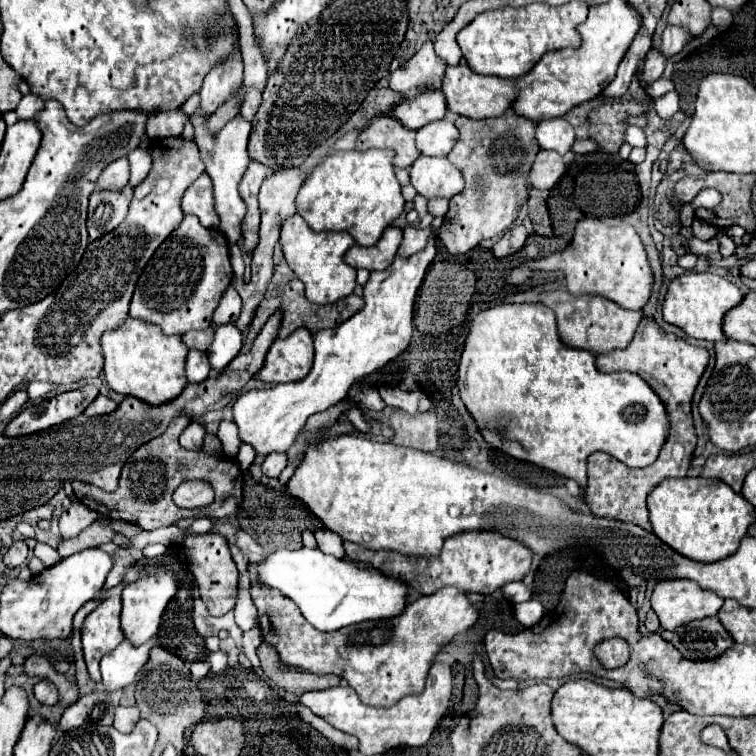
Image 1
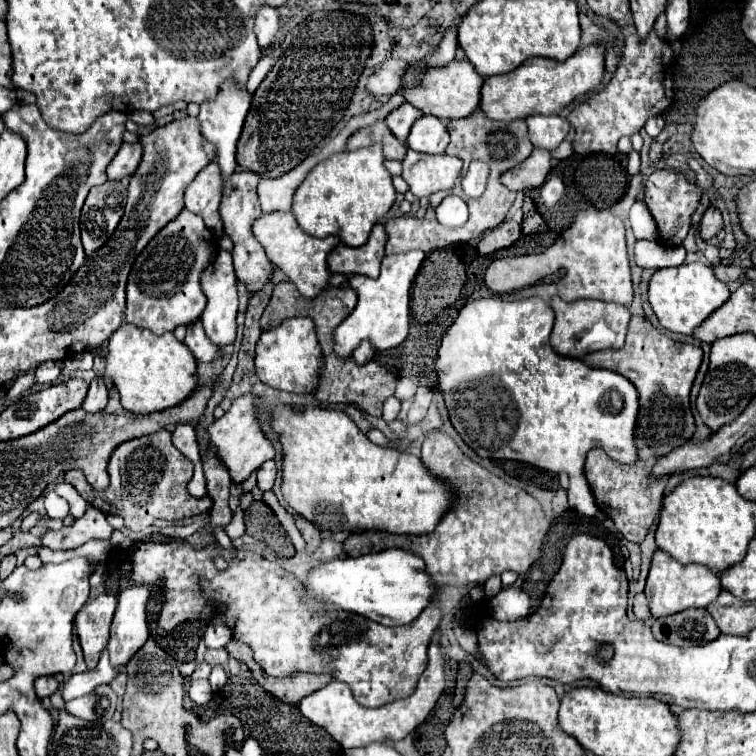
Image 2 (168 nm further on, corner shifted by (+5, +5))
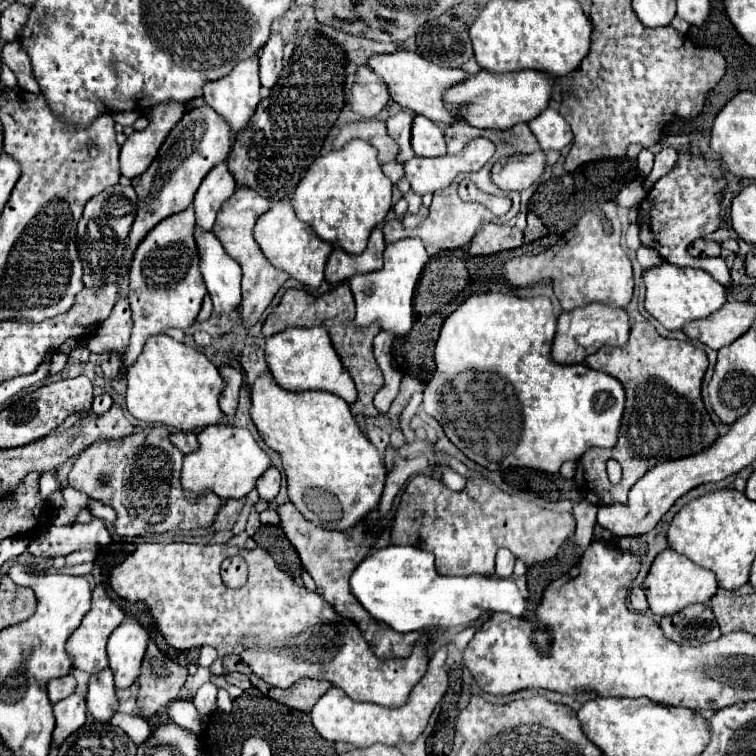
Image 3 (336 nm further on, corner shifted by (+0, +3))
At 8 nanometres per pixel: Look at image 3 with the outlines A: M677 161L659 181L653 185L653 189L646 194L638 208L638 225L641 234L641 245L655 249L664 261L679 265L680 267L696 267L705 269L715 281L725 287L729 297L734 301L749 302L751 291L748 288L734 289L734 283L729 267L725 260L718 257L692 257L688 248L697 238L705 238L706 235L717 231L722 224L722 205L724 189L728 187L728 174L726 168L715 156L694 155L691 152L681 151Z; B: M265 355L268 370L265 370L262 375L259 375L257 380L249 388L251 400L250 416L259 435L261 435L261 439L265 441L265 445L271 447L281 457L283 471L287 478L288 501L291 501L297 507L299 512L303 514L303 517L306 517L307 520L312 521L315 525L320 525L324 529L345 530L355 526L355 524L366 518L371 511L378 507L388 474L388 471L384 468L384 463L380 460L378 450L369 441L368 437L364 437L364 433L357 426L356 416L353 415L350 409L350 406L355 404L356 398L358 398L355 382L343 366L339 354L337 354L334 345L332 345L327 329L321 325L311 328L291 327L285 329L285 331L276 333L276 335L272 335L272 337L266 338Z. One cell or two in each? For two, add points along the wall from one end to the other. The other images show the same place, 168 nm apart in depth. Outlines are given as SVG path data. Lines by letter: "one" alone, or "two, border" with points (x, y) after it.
A: one
B: two, border (269, 370), (274, 380), (287, 390), (330, 391), (338, 394), (349, 406)

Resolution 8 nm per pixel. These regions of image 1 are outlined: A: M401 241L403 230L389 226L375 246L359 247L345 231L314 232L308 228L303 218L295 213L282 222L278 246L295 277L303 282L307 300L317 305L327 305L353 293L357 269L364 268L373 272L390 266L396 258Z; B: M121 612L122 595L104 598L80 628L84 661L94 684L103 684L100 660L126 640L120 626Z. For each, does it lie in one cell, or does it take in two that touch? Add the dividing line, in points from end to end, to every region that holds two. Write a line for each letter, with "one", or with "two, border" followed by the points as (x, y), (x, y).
A: two, border (354, 245), (342, 258), (355, 270)
B: one

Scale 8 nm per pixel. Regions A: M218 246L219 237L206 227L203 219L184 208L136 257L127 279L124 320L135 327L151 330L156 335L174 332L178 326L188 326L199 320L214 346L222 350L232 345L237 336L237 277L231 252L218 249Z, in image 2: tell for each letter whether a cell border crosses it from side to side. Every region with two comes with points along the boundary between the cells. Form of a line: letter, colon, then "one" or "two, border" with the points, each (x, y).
A: two, border (218, 249), (215, 257), (204, 269), (200, 277), (201, 291), (206, 302), (199, 320)

